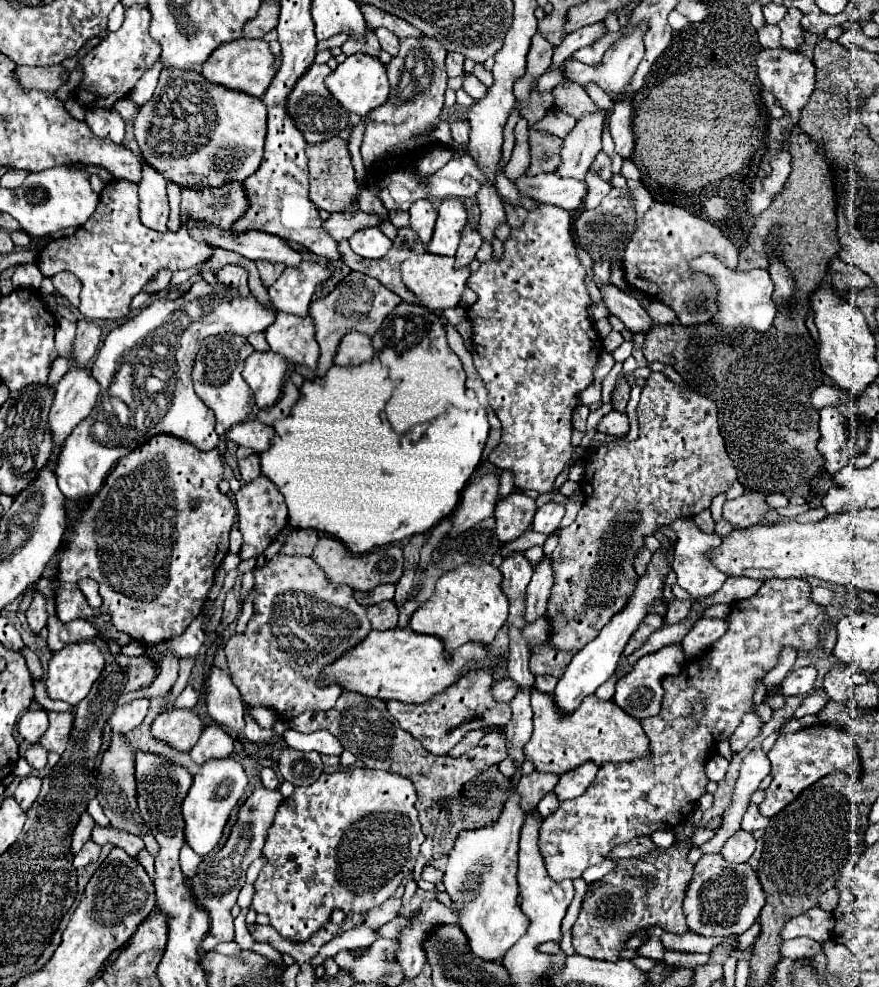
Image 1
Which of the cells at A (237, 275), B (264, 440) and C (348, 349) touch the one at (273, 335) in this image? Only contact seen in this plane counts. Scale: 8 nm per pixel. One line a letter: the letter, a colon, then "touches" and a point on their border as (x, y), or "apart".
A: apart
B: apart
C: apart

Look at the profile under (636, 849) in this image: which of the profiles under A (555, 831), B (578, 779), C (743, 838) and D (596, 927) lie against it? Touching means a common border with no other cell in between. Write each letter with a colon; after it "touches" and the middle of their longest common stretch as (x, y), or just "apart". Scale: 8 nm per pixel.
A: touches (625, 843)
B: apart
C: apart
D: touches (637, 856)

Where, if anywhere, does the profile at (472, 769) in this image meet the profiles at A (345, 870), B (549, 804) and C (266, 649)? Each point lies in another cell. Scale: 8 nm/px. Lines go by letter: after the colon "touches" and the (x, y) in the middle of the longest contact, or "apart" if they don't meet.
A: touches (402, 776)
B: apart
C: touches (317, 710)

